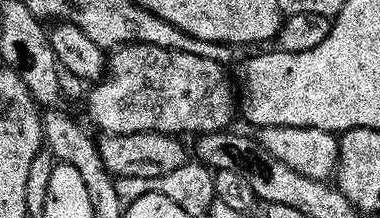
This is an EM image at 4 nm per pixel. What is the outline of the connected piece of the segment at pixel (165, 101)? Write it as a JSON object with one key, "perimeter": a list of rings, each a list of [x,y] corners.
{"perimeter":[[[138,44],[119,47],[110,57],[104,78],[87,91],[88,114],[98,129],[111,137],[138,134],[171,134],[173,136],[199,136],[227,131],[238,108],[236,90],[228,80],[229,71],[212,60],[173,49]]]}

